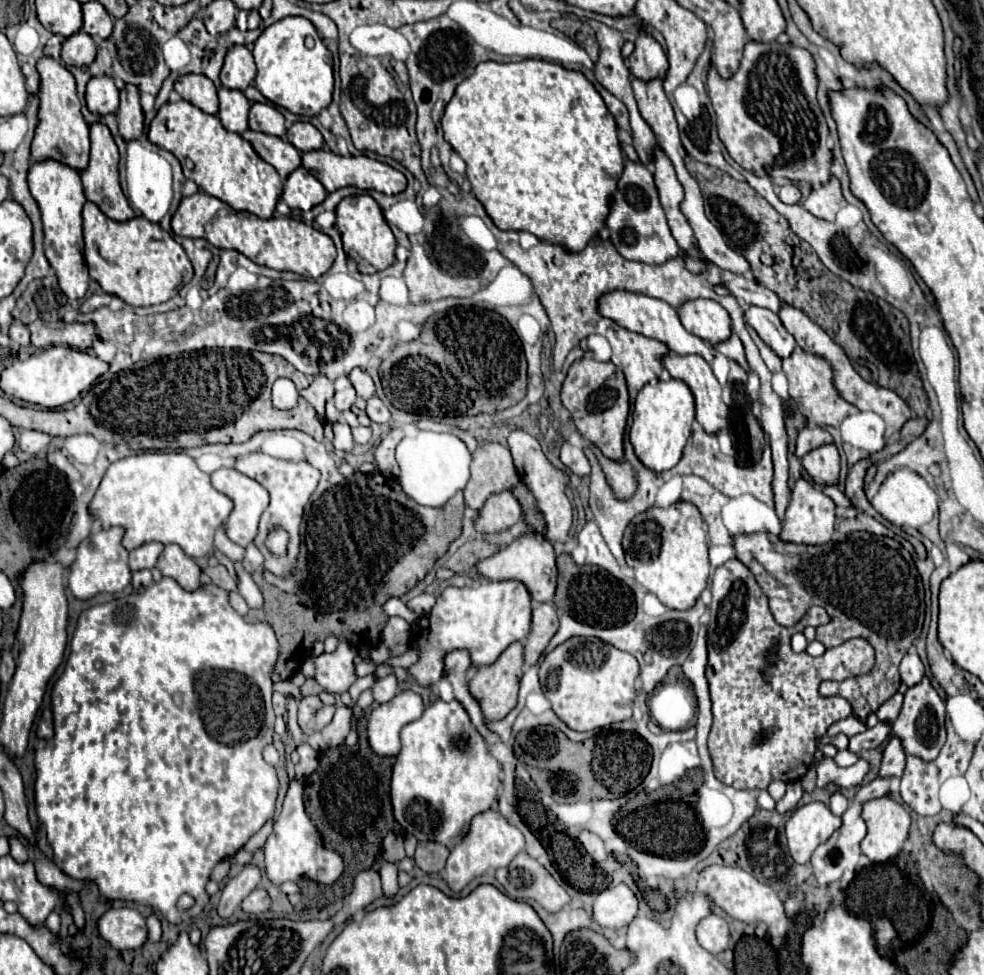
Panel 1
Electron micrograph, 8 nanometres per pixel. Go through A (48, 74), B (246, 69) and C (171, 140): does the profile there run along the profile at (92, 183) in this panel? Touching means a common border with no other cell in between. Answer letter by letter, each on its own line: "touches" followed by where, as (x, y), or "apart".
A: touches (89, 150)
B: apart
C: apart

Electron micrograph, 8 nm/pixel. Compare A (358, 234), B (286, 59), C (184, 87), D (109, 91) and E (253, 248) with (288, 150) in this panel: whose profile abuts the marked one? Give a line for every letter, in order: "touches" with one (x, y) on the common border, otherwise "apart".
A: apart
B: apart
C: apart
D: apart
E: apart

